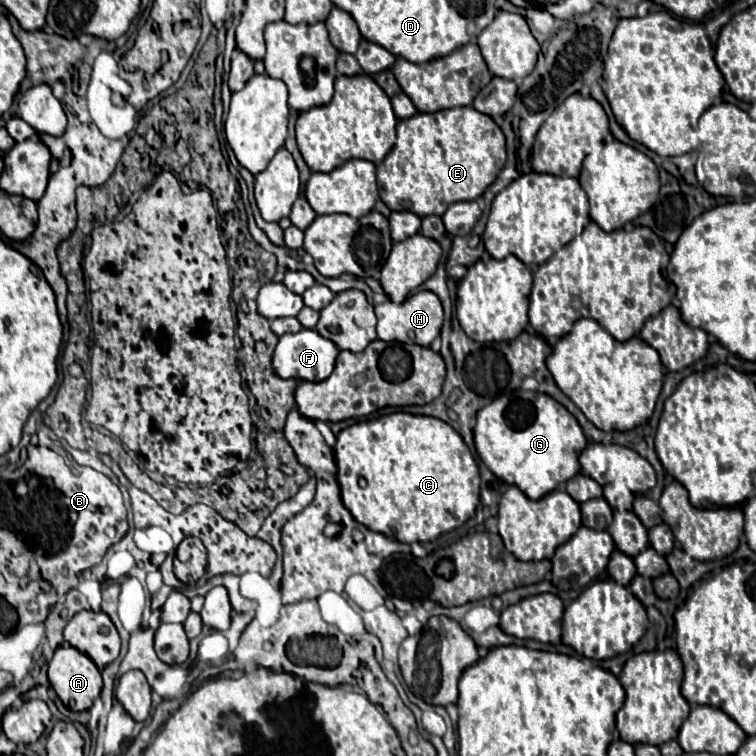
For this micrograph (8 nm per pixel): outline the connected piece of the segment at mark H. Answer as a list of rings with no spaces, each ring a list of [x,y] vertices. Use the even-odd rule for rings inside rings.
[[[420,291],[412,297],[408,297],[404,303],[392,303],[384,301],[374,307],[378,323],[376,333],[382,341],[396,341],[396,343],[416,343],[422,347],[428,347],[442,329],[442,305],[440,299],[432,291]]]

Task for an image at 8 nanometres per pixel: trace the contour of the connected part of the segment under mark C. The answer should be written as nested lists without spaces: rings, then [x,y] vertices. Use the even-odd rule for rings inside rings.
[[[390,413],[354,423],[336,437],[336,467],[342,501],[354,519],[400,543],[434,541],[442,533],[464,525],[480,503],[480,473],[470,449],[448,423],[436,417]],[[358,479],[366,479],[366,487],[360,487]]]

